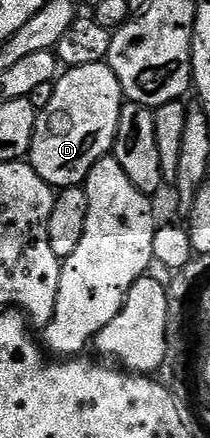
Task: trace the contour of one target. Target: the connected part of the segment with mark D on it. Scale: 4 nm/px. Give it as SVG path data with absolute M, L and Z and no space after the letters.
M106 61L101 63L94 63L93 65L81 65L80 67L72 67L64 70L62 74L54 80L55 88L53 89L53 97L49 97L49 105L38 108L35 116L35 128L33 129L33 141L31 142L31 153L29 156L29 162L31 167L41 178L50 185L52 189L62 189L65 187L78 187L86 184L87 175L93 169L93 165L97 165L99 159L104 158L114 148L115 134L117 133L117 121L119 120L119 114L123 108L125 102L125 96L121 85L117 81L117 77L113 73L113 69Z

